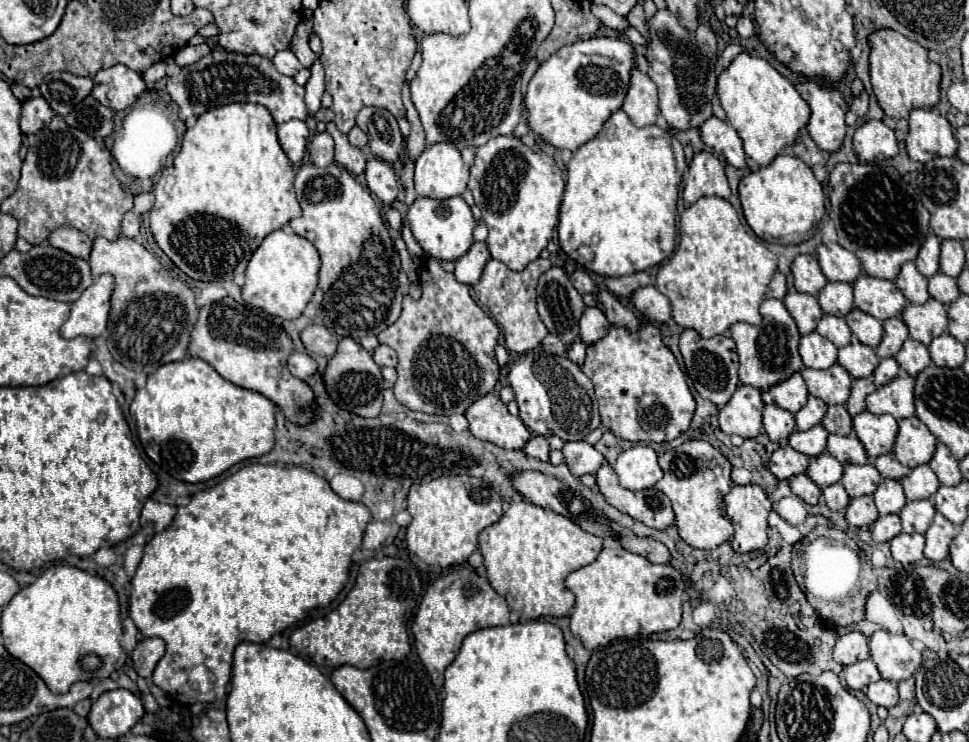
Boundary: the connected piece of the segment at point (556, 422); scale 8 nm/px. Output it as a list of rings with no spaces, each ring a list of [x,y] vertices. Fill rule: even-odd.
[[[530,350],[524,358],[510,366],[508,384],[514,390],[520,420],[536,434],[560,436],[564,442],[584,440],[600,426],[598,402],[592,380],[580,370],[576,362],[566,356],[554,356],[542,350]]]

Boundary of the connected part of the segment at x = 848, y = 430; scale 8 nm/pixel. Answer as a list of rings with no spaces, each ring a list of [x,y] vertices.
[[[830,406],[826,412],[826,418],[822,420],[822,426],[830,434],[848,436],[852,434],[852,416],[846,412],[846,406]]]

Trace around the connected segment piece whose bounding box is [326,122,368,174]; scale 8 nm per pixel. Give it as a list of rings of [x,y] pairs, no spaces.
[[[334,122],[328,124],[326,132],[334,138],[334,162],[346,168],[350,174],[362,174],[366,170],[366,154],[348,142],[348,136],[342,134]]]

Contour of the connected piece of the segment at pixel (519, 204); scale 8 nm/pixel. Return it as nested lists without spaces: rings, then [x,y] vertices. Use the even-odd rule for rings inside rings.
[[[498,136],[476,150],[476,162],[470,168],[468,190],[472,192],[474,202],[478,204],[482,218],[486,220],[490,232],[486,240],[488,250],[494,260],[504,262],[510,270],[524,270],[530,262],[534,262],[550,242],[554,226],[558,224],[558,206],[564,192],[564,176],[556,160],[546,152],[546,146],[548,144],[540,138],[540,150],[536,152],[514,136]]]

